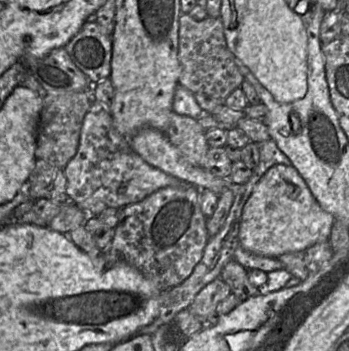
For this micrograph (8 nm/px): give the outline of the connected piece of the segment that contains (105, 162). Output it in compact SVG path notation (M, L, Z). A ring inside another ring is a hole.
M96 100L84 117L77 152L63 170L69 201L89 216L98 216L109 207L137 203L161 188L188 184L144 161L131 147L131 139L115 129L111 114Z

